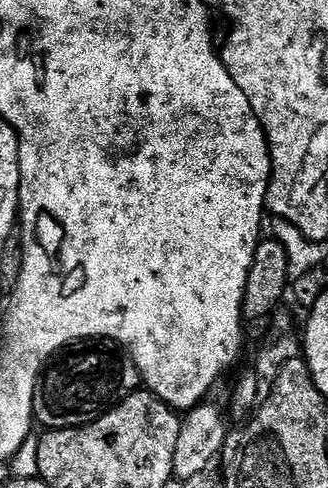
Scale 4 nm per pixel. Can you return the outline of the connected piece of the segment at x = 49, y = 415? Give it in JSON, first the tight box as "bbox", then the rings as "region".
{"bbox":[34,341,140,431],"region":[[[76,341],[56,351],[43,366],[35,385],[34,422],[43,429],[60,431],[83,427],[140,390],[139,370],[124,348],[118,345],[88,345]]]}

